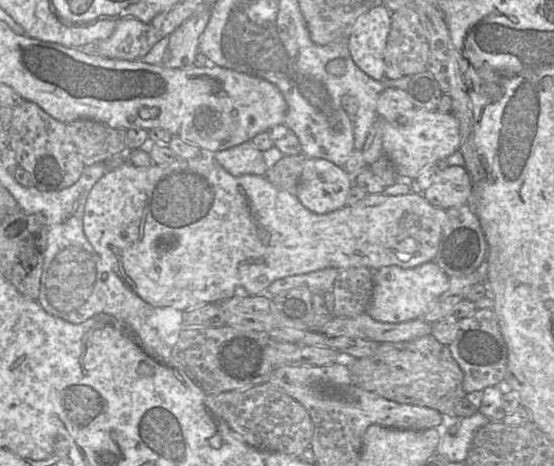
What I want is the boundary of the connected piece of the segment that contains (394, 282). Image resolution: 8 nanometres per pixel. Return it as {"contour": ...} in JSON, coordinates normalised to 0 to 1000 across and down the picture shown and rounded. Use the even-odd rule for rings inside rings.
{"contour":[[[782,560],[747,575],[706,569],[673,582],[673,633],[662,670],[684,691],[726,693],[762,685],[810,616],[810,594]]]}

